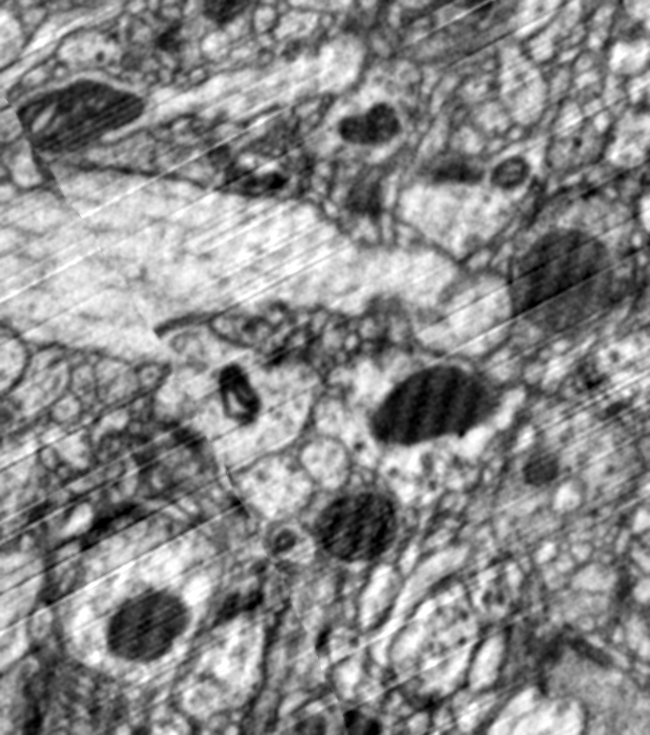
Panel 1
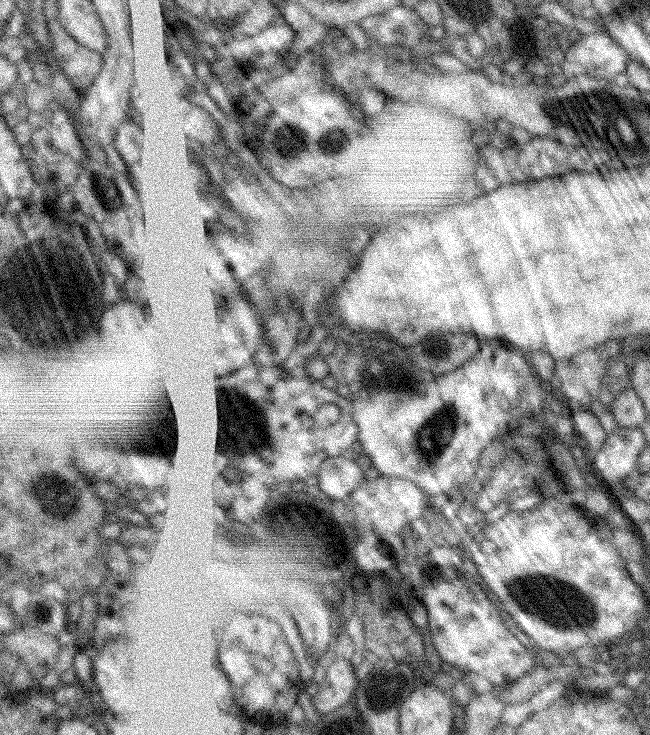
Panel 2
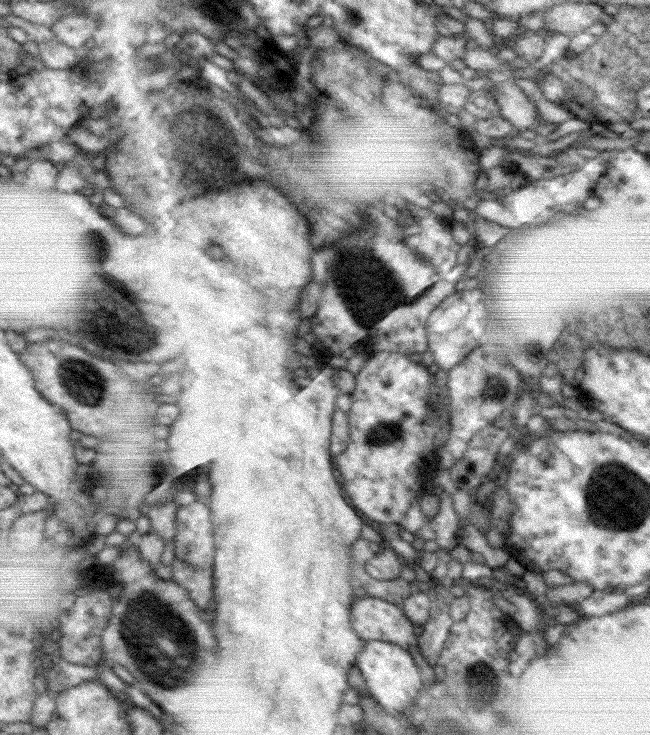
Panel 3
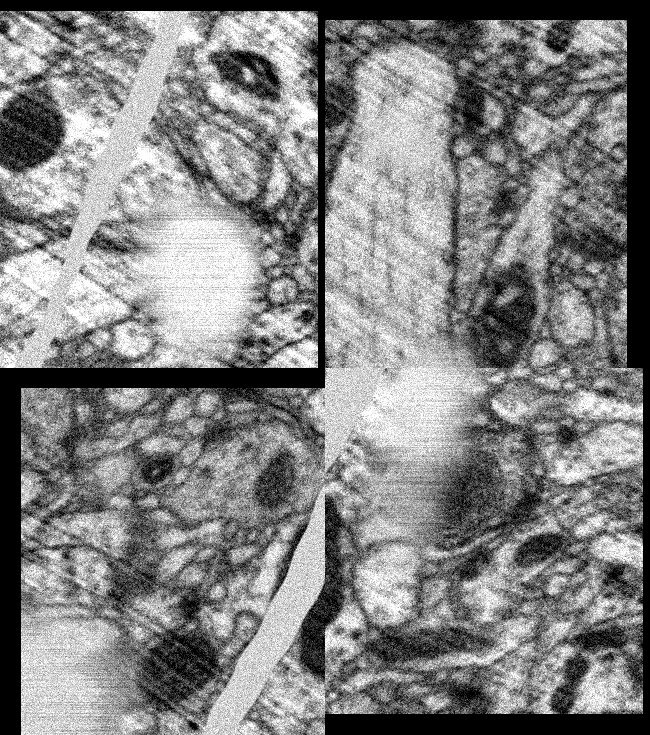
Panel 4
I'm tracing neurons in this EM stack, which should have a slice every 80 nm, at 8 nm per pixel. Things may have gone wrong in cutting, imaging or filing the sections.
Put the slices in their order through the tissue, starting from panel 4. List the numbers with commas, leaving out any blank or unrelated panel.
4, 2, 1, 3

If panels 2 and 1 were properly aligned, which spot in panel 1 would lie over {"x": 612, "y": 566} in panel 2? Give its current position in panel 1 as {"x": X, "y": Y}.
{"x": 93, "y": 579}

